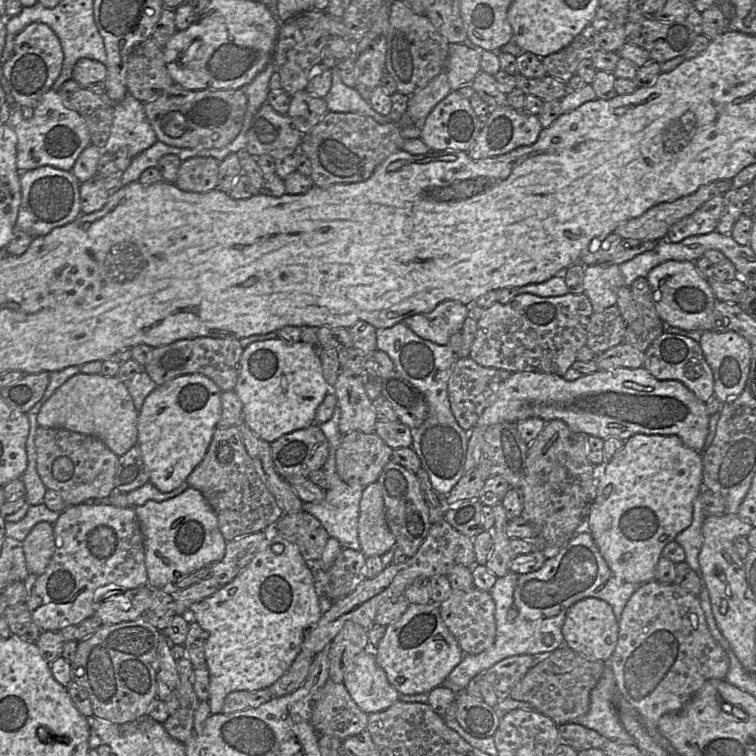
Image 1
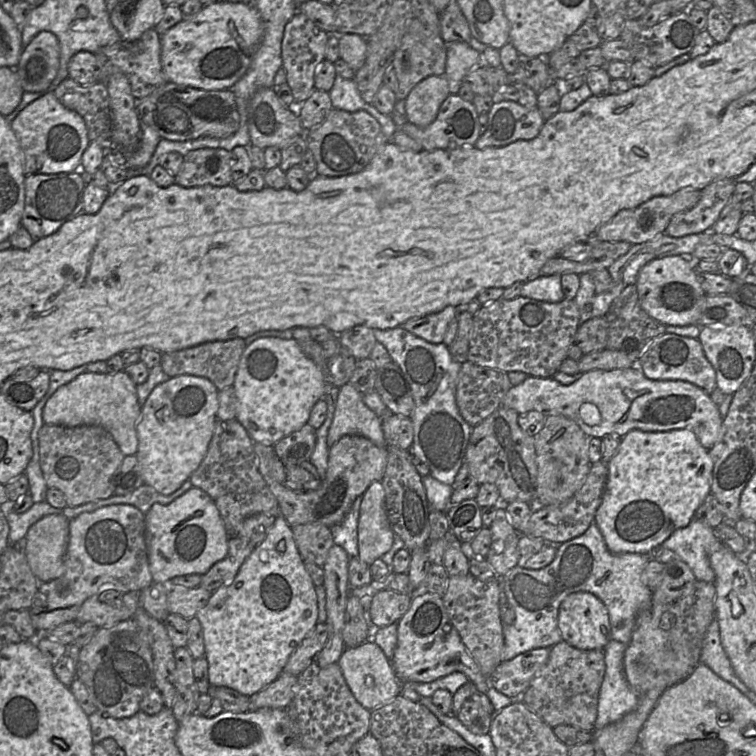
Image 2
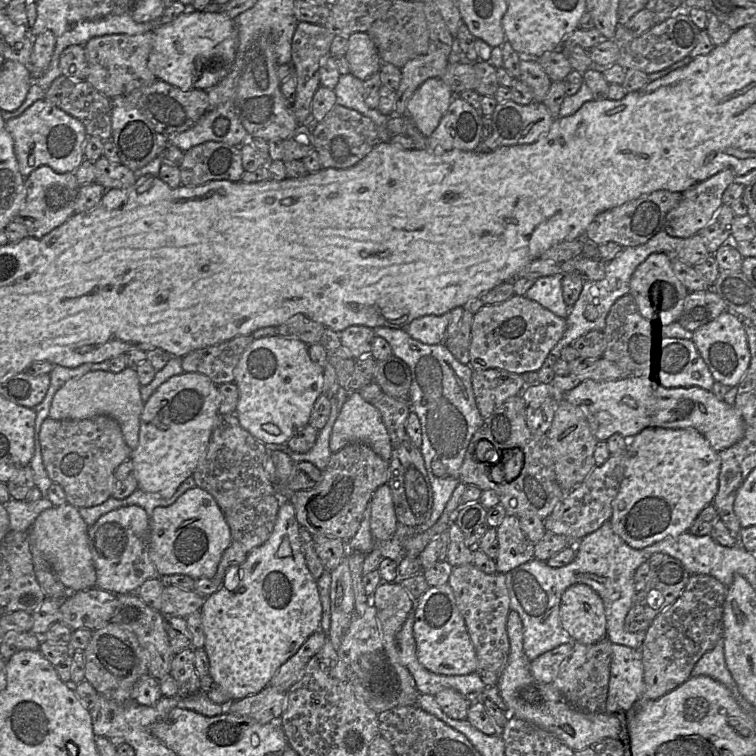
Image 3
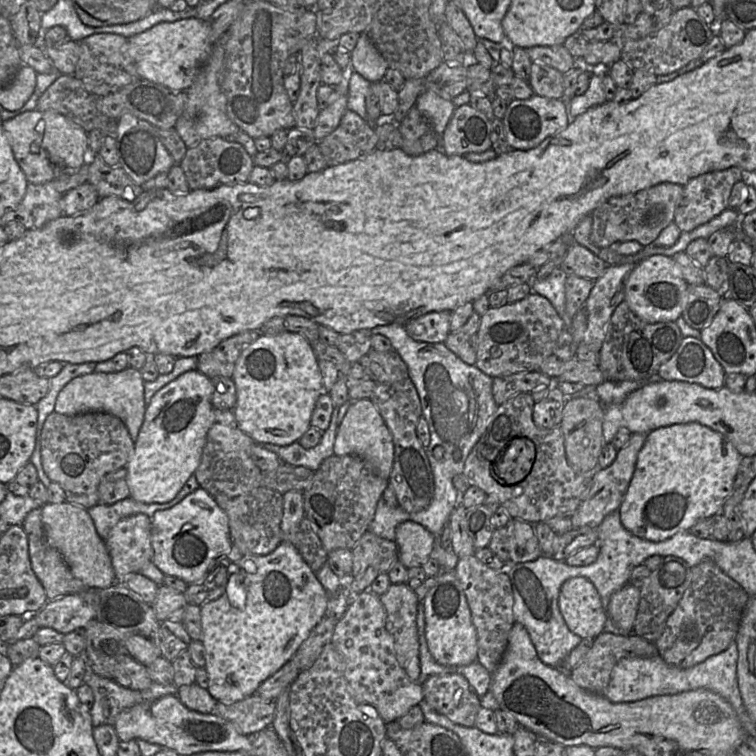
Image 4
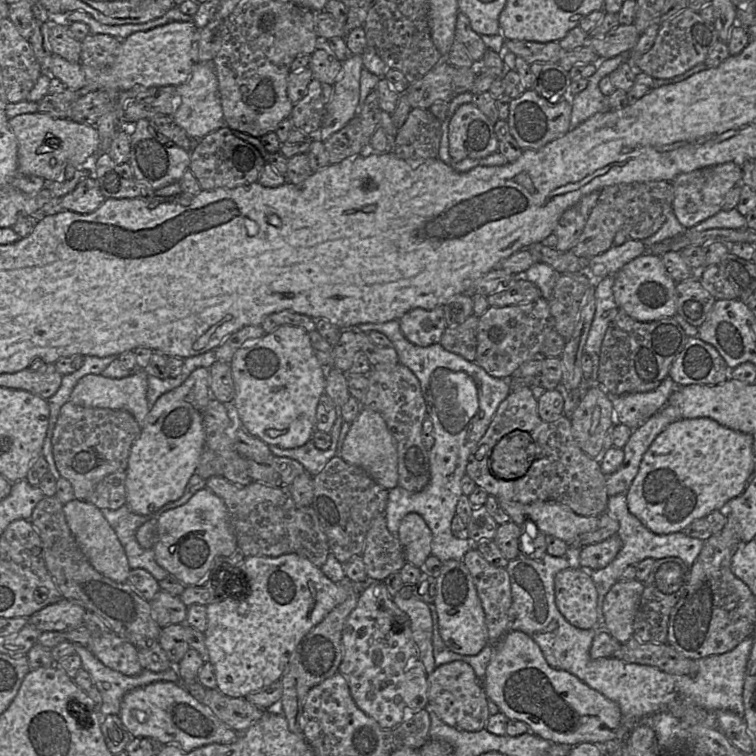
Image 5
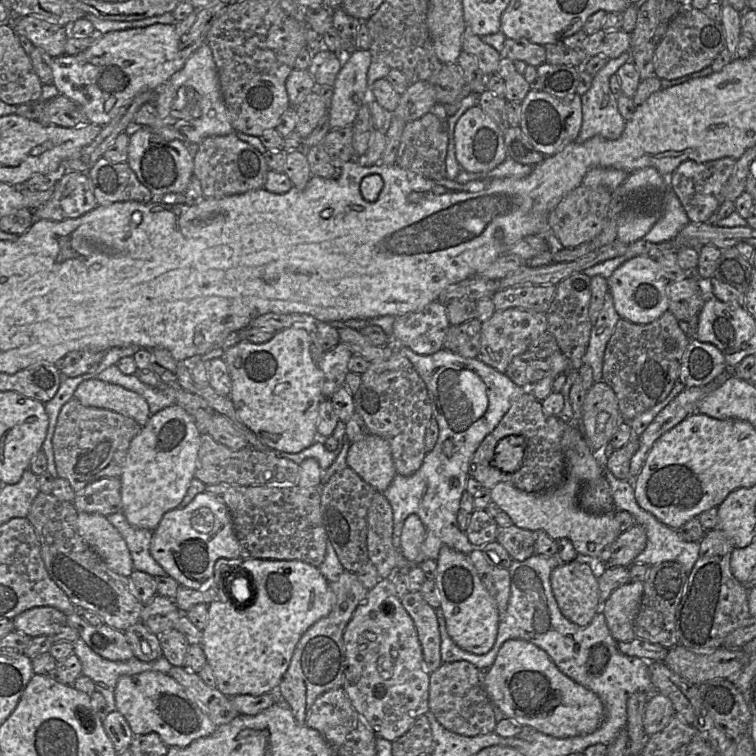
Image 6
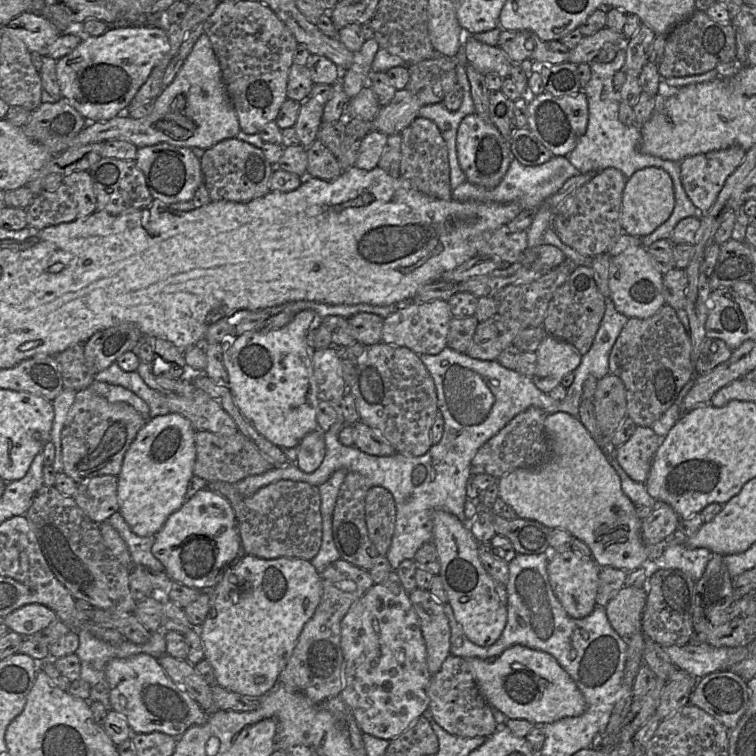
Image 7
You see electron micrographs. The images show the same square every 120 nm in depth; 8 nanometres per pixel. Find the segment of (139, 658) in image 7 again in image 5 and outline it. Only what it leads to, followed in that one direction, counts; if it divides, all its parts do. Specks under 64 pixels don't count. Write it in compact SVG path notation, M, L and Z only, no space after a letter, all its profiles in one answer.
M159 681L135 688L121 701L119 717L134 738L151 738L162 745L175 745L185 752L212 743L231 744L239 733L199 703L181 683Z

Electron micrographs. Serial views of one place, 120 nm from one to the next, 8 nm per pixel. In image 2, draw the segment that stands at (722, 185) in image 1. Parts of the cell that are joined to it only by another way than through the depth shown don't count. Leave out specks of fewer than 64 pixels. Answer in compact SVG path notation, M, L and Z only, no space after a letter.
M684 188L672 195L655 196L632 209L620 210L608 222L601 225L594 236L601 242L629 242L641 244L663 233L671 217L679 212L693 208L700 199L701 191Z

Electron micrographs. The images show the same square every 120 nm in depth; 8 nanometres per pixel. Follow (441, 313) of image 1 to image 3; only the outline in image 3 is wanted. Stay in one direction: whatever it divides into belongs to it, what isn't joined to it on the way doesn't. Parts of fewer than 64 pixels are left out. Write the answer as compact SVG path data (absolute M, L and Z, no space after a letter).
M451 313L443 315L425 315L414 319L403 327L412 338L429 345L444 344L444 333L451 319Z

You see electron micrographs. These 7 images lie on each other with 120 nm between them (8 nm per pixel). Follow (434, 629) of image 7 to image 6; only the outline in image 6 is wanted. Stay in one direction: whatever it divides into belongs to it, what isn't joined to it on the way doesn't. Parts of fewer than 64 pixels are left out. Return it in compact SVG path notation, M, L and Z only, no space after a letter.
M409 591L400 600L415 625L422 647L424 666L428 673L432 673L442 664L436 611L424 600L420 591Z

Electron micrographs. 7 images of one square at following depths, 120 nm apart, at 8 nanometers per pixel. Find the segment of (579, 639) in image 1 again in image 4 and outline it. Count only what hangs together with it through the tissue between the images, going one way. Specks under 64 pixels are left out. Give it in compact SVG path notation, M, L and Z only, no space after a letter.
M585 577L566 580L561 586L558 602L571 632L582 639L595 639L603 632L606 616L600 595L590 580Z

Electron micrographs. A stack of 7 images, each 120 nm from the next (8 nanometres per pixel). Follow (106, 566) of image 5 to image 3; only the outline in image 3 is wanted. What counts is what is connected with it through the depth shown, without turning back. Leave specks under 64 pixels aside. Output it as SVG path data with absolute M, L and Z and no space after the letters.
M66 503L41 512L28 532L31 546L42 553L68 592L83 591L96 585L97 576L89 546L88 528L79 509Z

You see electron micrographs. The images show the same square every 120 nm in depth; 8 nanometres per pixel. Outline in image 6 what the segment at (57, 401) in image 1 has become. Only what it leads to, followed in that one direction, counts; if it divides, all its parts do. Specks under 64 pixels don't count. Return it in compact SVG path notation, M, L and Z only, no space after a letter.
M95 377L80 383L74 398L84 406L109 409L133 418L141 427L146 425L151 416L149 405L141 395Z

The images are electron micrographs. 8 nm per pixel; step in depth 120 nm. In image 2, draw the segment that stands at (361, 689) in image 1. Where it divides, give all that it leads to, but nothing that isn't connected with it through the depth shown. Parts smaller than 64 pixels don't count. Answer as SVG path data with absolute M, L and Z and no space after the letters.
M371 639L355 648L346 648L338 664L343 677L357 702L372 711L386 705L402 693L403 683L397 678L391 661Z

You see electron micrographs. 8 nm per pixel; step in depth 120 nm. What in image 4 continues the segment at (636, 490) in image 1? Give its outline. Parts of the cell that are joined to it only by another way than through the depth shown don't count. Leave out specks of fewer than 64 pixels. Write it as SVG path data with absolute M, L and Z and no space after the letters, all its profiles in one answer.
M698 422L673 424L652 430L647 434L645 443L639 451L633 477L618 509L622 525L625 529L639 538L652 542L661 542L681 531L689 531L692 526L702 519L711 518L712 516L721 513L725 500L732 492L734 480L742 457L743 456L738 453L733 444L721 433Z

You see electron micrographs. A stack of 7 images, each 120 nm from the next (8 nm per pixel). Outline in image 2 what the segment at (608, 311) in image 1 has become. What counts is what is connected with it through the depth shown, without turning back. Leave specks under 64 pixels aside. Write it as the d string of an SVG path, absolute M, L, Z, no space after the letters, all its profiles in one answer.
M604 315L581 323L574 337L574 344L586 355L605 349L607 338L608 321Z

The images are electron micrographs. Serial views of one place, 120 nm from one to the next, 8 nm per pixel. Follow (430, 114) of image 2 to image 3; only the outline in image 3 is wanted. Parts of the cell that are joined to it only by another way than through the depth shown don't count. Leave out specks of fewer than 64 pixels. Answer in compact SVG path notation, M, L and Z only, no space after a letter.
M439 77L429 78L423 82L407 102L407 115L419 131L430 136L452 101L452 92Z

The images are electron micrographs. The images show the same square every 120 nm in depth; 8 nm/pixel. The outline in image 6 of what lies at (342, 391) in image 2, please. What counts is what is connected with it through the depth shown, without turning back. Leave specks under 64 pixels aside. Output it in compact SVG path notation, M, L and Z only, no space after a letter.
M373 434L350 444L346 463L380 493L389 487L397 474L390 445Z

